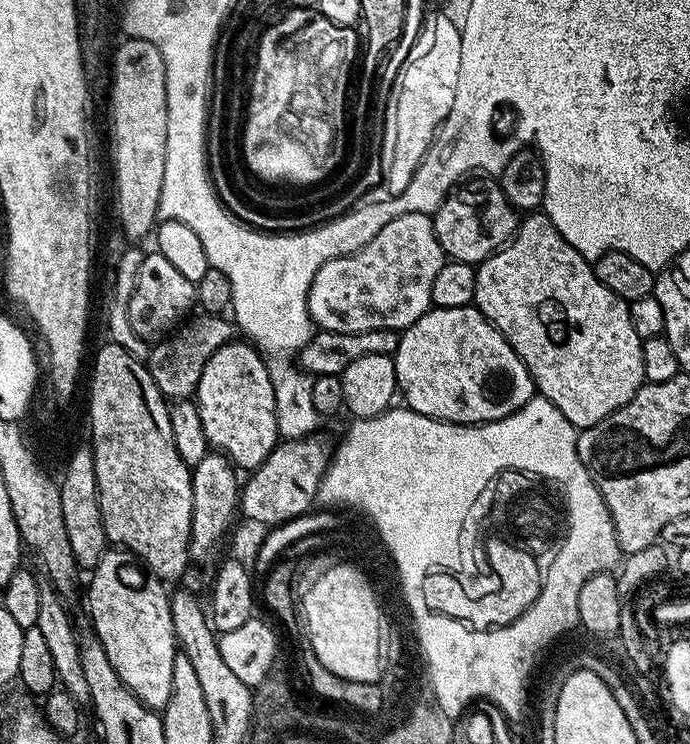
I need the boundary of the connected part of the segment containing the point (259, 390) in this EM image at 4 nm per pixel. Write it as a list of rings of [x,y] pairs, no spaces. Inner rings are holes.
[[[234,338],[210,354],[210,362],[206,362],[202,378],[198,378],[194,403],[202,418],[202,430],[206,430],[209,445],[227,456],[237,469],[259,468],[276,449],[278,433],[274,386],[263,355],[251,343]]]

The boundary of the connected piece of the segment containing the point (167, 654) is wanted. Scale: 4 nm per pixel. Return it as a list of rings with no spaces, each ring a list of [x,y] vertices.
[[[109,550],[91,569],[92,581],[88,584],[88,616],[92,619],[91,631],[102,642],[110,666],[122,678],[125,686],[147,708],[163,710],[170,702],[170,690],[174,682],[174,658],[178,651],[174,622],[170,618],[170,592],[165,581],[155,572],[148,571],[140,557],[127,550]]]

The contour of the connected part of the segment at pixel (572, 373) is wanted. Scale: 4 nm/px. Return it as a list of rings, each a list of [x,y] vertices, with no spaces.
[[[543,210],[525,215],[519,221],[515,235],[508,240],[507,244],[493,253],[488,260],[484,260],[478,265],[474,304],[480,309],[481,314],[503,334],[506,342],[510,342],[514,354],[518,354],[518,358],[526,366],[535,391],[539,395],[545,396],[550,402],[554,402],[554,406],[558,406],[558,410],[562,410],[562,414],[566,414],[566,418],[577,430],[594,426],[598,422],[602,422],[602,418],[606,418],[617,412],[622,406],[626,406],[626,402],[630,402],[630,398],[634,398],[634,394],[646,382],[642,370],[642,342],[630,323],[628,301],[618,298],[618,294],[614,294],[614,290],[606,290],[606,286],[602,286],[602,282],[598,282],[590,261],[582,254],[578,254],[578,250],[574,250],[574,246],[570,246],[570,242],[566,242],[566,238],[562,238],[562,234],[556,229],[554,222],[550,222],[548,213]]]

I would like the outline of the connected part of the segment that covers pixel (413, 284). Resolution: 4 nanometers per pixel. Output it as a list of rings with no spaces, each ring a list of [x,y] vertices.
[[[427,212],[401,214],[389,222],[354,254],[334,258],[326,262],[314,274],[314,282],[308,291],[308,309],[312,323],[325,332],[365,332],[366,330],[386,330],[409,328],[422,314],[433,307],[432,291],[438,270],[446,263],[446,255],[435,233],[435,222]]]

